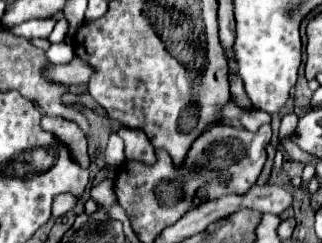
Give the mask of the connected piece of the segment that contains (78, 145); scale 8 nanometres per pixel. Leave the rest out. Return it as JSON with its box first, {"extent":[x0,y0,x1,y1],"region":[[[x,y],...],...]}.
{"extent":[42,116,90,168],"region":[[[42,116],[42,128],[52,132],[54,136],[58,136],[64,144],[68,144],[68,148],[70,148],[70,152],[72,152],[72,156],[76,158],[78,164],[82,164],[84,168],[90,166],[88,152],[86,152],[86,136],[78,128],[76,122],[70,122],[70,120],[64,120],[64,118]]]}

